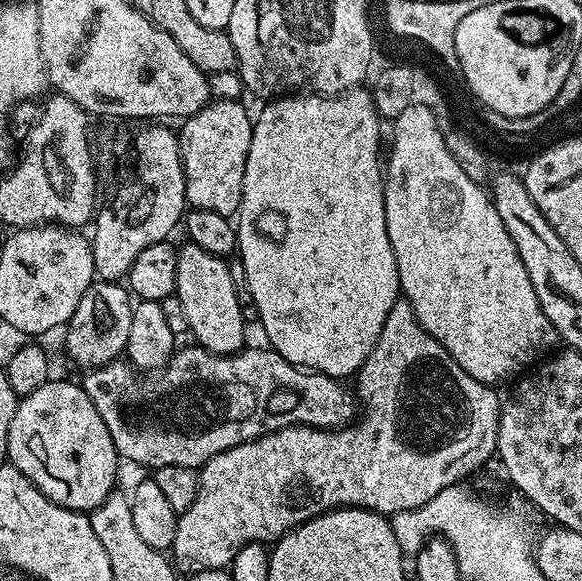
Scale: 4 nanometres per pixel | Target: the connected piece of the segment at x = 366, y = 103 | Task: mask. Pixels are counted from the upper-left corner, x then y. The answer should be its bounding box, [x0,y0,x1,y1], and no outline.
[235,94,401,378]

